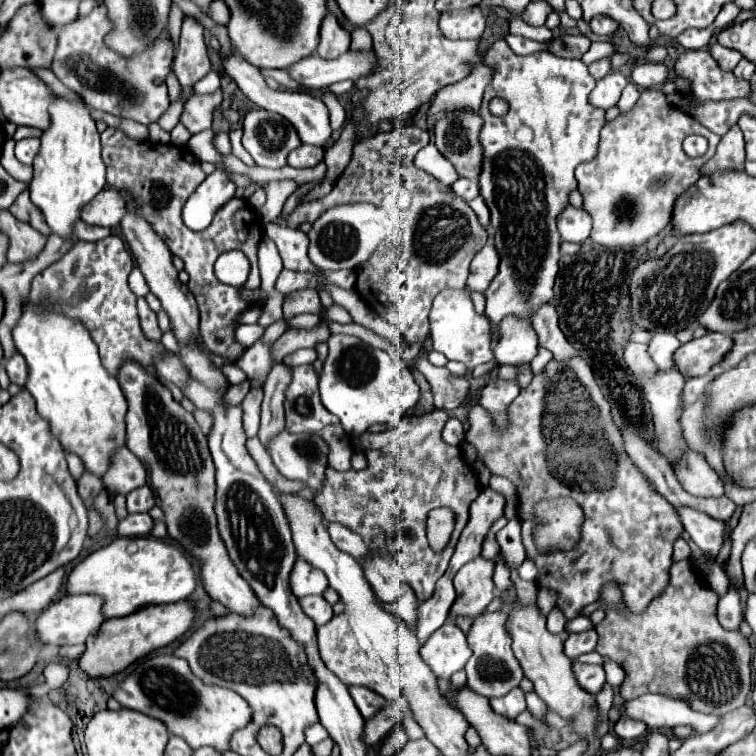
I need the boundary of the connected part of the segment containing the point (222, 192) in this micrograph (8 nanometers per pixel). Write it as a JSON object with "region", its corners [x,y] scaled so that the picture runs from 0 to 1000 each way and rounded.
{"region":[[[290,224],[271,234],[271,239],[253,255],[242,271],[242,295],[255,306],[269,306],[279,298],[284,282],[311,261],[313,247],[308,239]]]}

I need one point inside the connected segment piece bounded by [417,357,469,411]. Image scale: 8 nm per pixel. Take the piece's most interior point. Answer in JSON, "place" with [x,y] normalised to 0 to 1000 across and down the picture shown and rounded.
{"place":[594,517]}

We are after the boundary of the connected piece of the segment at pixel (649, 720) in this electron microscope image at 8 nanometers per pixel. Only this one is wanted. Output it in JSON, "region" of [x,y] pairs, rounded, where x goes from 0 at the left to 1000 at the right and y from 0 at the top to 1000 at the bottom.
{"region":[[[848,919],[821,933],[821,946],[853,954],[858,964],[890,964],[896,959],[914,959],[917,970],[933,970],[943,964],[951,951],[946,946],[919,943],[906,927],[888,925],[880,919]]]}

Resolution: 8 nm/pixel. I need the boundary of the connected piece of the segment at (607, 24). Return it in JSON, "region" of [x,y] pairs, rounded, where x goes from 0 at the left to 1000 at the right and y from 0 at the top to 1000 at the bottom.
{"region":[[[787,22],[787,28],[782,28],[779,33],[787,46],[808,46],[819,36],[819,33],[813,33],[813,28],[808,28],[803,22]]]}

